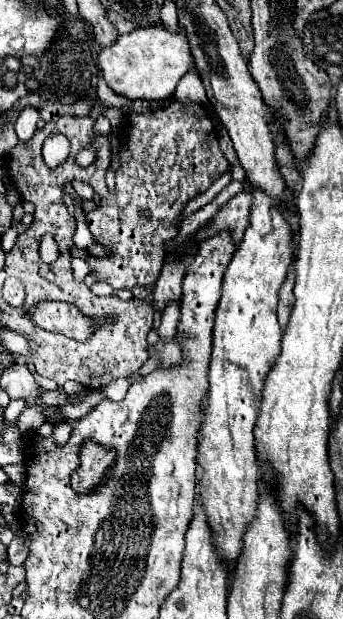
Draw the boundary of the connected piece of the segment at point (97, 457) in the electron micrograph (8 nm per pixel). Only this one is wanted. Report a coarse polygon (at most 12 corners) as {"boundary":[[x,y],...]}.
{"boundary":[[85,442],[81,466],[71,476],[77,492],[103,480],[115,454]]}

